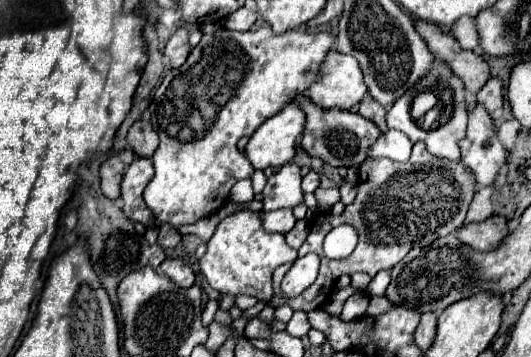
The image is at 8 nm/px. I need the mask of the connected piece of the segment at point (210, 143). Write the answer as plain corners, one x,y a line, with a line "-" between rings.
268,24
248,32
232,32
220,28
214,34
204,34
200,44
192,48
188,60
178,68
170,70
154,94
154,106
150,106
150,120
160,136
160,146
152,156
156,174
144,190
144,200
156,216
156,228
146,230
144,238
148,244
156,244
158,226
170,222
174,228
182,224
192,224
200,218
214,214
228,202
228,192
240,178
250,178
254,168
238,152
236,142
242,136
252,136
256,128
276,112
280,112
290,98
306,92
312,82
318,80
320,64
324,62
330,46
334,42
332,34
318,32
306,34
290,30
284,34
274,34

